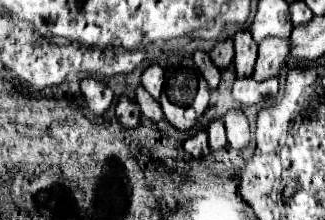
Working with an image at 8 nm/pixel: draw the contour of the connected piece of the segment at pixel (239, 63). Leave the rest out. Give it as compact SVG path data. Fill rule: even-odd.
M249 30L237 32L233 36L233 42L235 42L233 64L235 64L237 76L251 76L255 60L257 60L257 44L255 44L251 32Z

